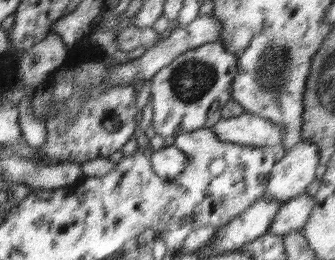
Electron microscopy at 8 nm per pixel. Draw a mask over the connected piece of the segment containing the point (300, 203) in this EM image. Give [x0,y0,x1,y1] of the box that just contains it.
[269,192,314,235]

